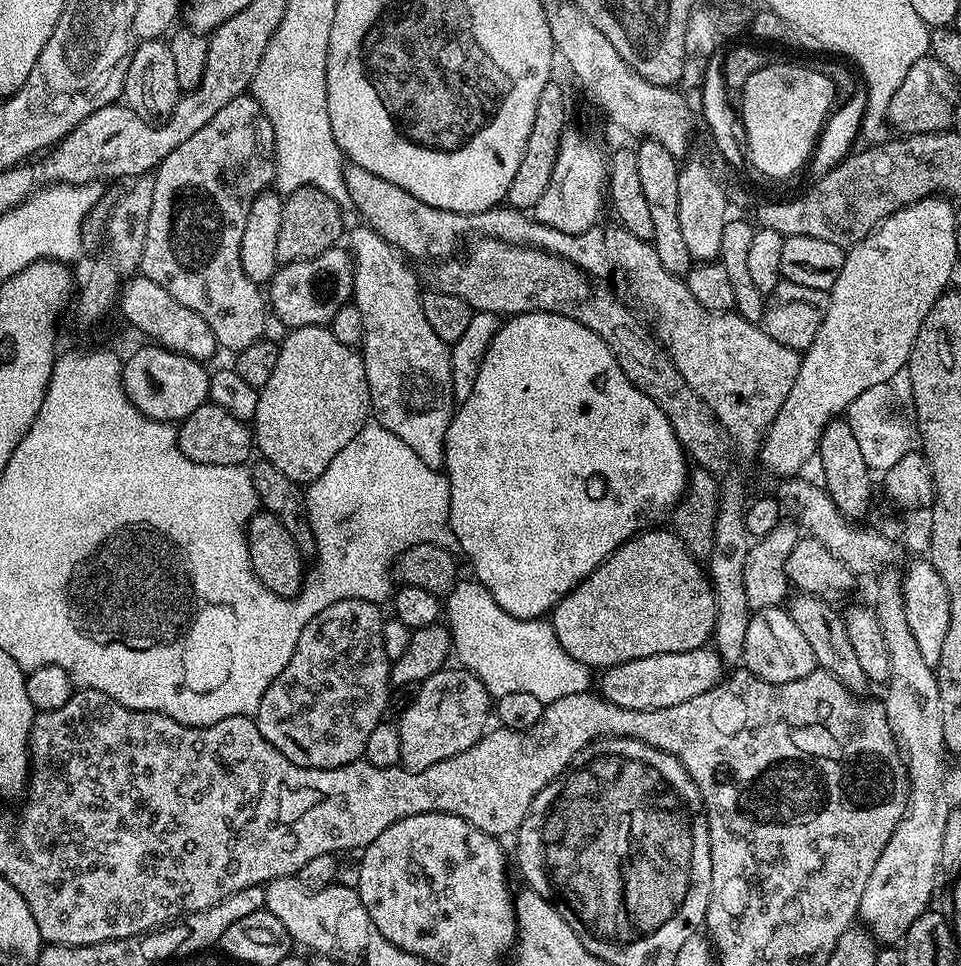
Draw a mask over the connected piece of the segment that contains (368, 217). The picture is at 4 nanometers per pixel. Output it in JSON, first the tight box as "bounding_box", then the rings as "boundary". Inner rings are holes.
{"bounding_box":[344,163,801,457],"boundary":[[[353,163],[345,167],[344,181],[350,202],[354,202],[358,216],[364,219],[361,221],[405,257],[443,262],[455,257],[461,251],[464,235],[477,228],[485,237],[540,248],[578,265],[589,277],[610,282],[637,313],[643,316],[644,312],[643,319],[650,325],[660,347],[674,362],[686,386],[712,411],[735,451],[737,448],[742,455],[752,457],[759,453],[765,432],[778,410],[782,410],[790,386],[794,386],[801,353],[782,346],[782,342],[774,342],[760,324],[750,323],[735,310],[713,312],[702,306],[690,294],[687,283],[662,266],[649,241],[634,238],[634,234],[619,226],[597,226],[586,230],[586,234],[573,236],[562,234],[562,230],[539,224],[527,211],[507,206],[487,208],[475,214],[447,212],[414,198],[402,186],[394,186],[394,182],[386,182],[386,178],[378,178],[378,174],[370,174],[370,170],[362,170],[362,166]]]}

